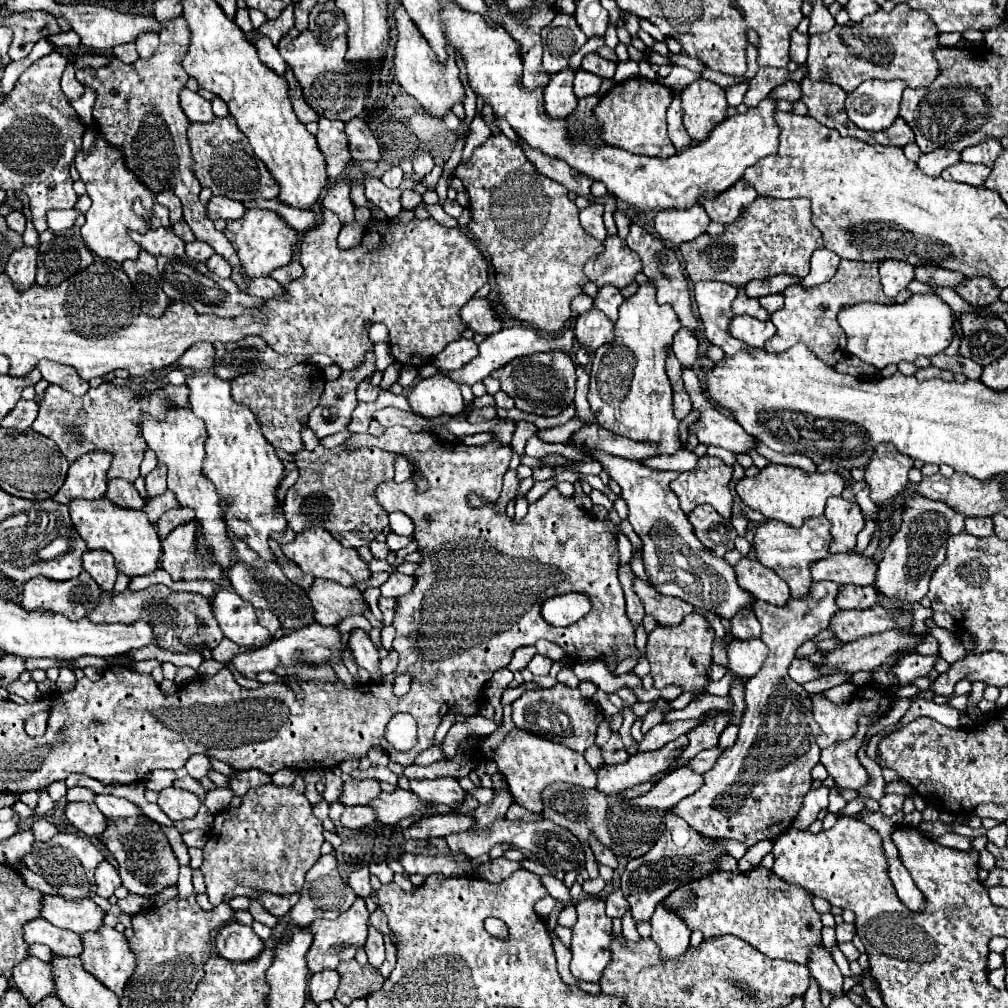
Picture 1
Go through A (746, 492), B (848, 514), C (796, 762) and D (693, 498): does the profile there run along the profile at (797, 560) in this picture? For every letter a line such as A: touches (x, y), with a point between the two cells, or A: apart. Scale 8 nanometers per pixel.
A: touches (794, 525)
B: touches (830, 532)
C: touches (805, 594)
D: apart

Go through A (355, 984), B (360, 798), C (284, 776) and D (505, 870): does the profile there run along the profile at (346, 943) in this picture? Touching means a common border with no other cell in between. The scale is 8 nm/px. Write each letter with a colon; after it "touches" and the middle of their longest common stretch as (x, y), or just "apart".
A: touches (344, 961)
B: apart
C: apart
D: apart

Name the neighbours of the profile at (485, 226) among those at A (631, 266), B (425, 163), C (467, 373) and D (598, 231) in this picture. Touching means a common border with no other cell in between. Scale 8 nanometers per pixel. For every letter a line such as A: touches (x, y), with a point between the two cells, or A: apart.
A: touches (590, 259)
B: apart
C: touches (542, 332)
D: touches (586, 230)

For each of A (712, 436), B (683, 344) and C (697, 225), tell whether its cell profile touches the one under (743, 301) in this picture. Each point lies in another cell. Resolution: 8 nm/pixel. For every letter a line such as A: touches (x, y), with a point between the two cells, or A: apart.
A: apart
B: apart
C: apart

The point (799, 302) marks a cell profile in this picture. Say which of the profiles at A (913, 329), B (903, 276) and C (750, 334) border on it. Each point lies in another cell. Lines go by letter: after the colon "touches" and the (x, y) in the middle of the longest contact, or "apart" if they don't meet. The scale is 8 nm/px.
A: touches (850, 305)
B: touches (882, 285)
C: touches (773, 334)

